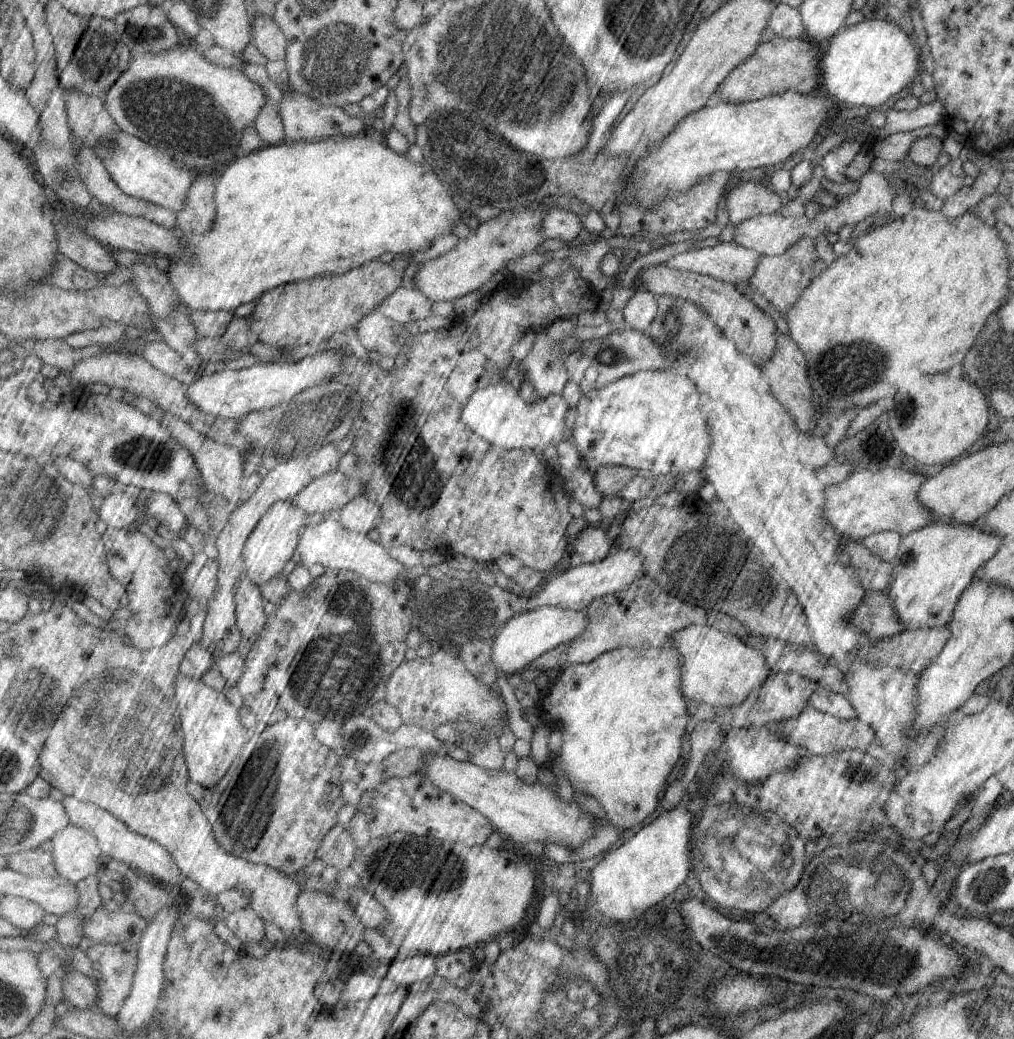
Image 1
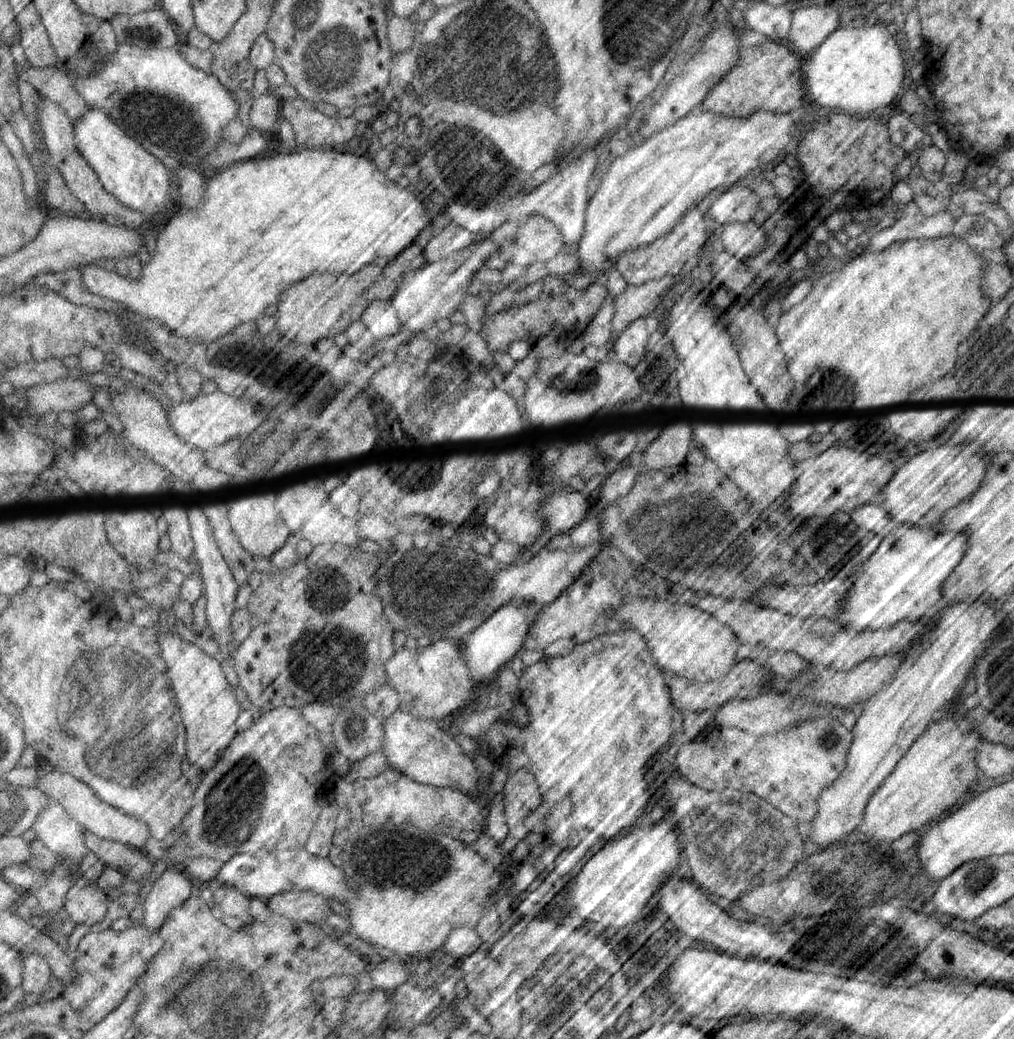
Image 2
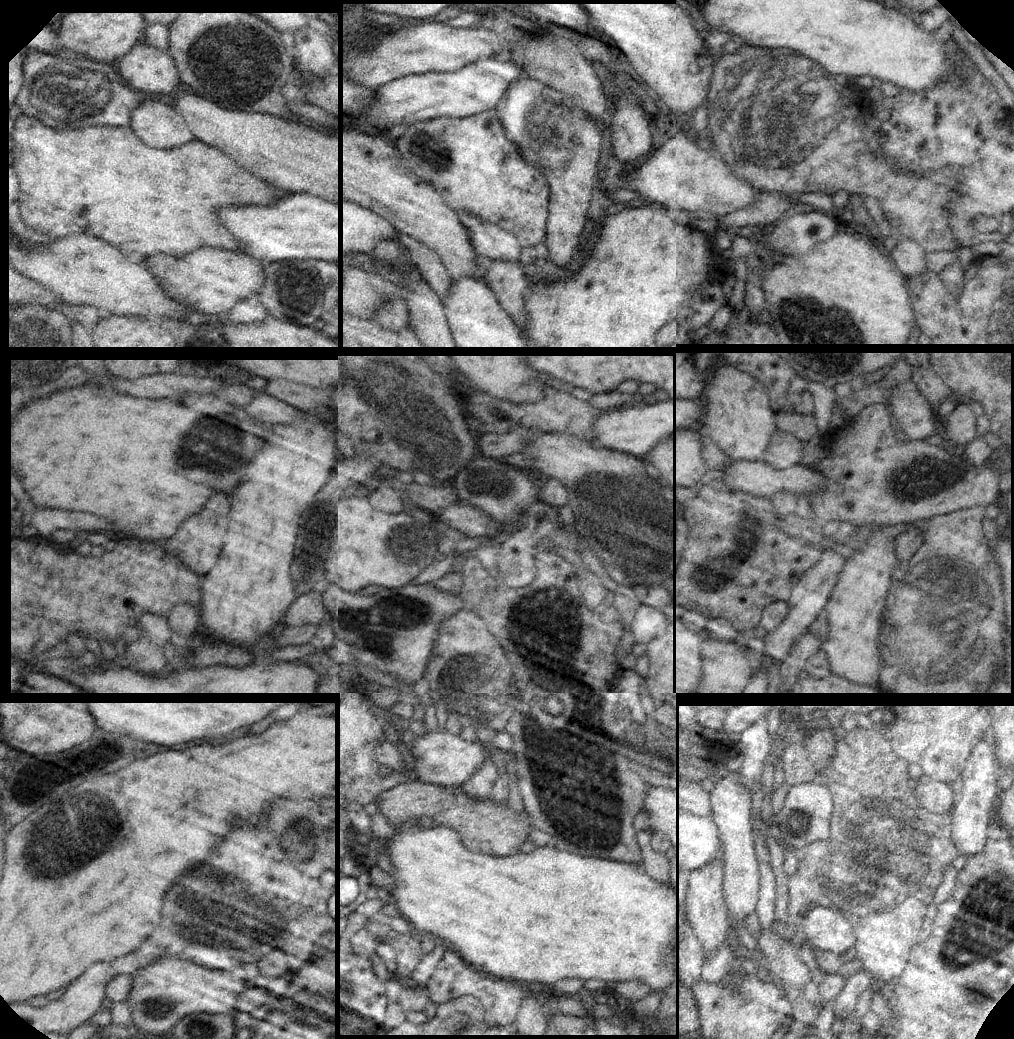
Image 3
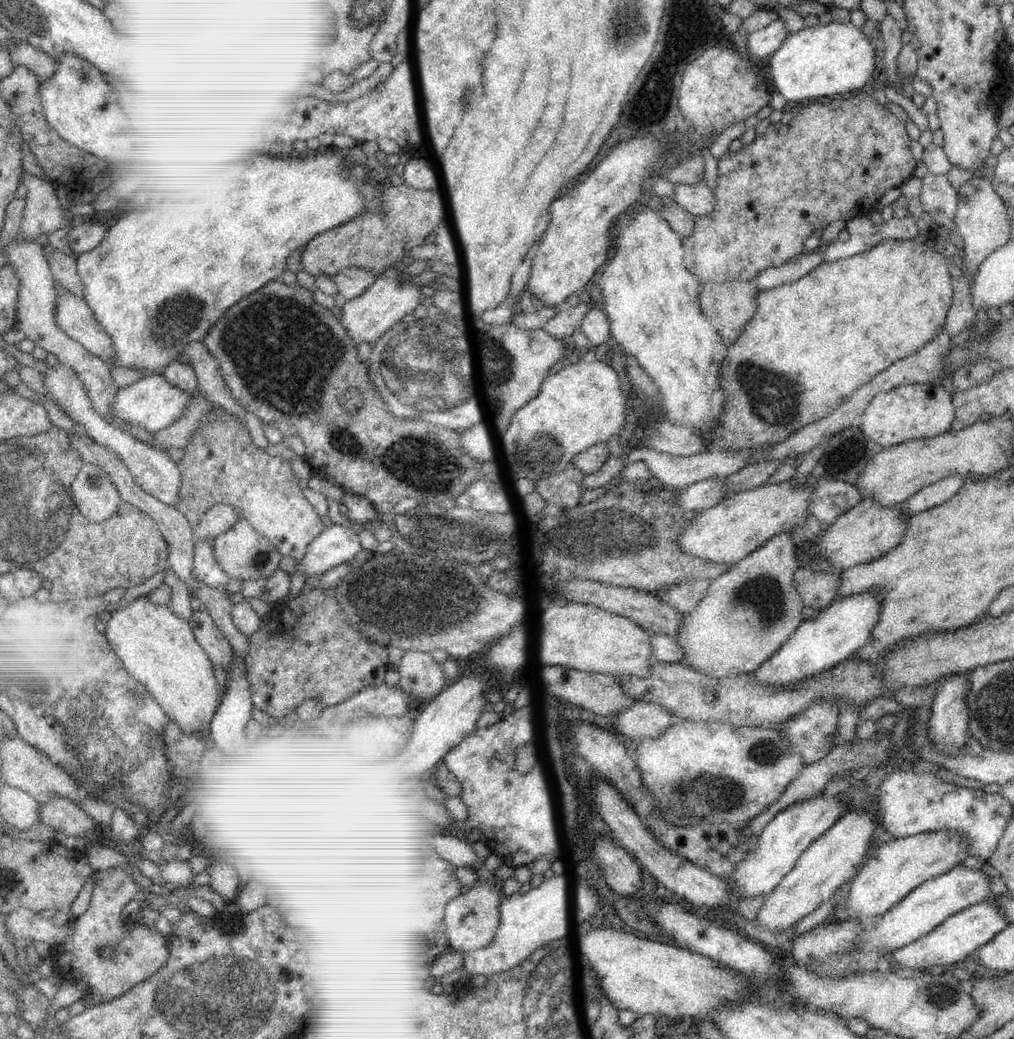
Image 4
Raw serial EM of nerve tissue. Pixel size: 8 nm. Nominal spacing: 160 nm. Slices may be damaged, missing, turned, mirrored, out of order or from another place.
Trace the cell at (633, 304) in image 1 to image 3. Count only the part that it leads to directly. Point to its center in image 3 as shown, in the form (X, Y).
(305, 608)

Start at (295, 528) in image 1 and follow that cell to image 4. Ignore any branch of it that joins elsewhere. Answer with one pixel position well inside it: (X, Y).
(245, 556)

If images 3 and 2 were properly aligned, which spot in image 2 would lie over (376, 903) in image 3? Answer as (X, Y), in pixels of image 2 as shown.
(359, 147)

